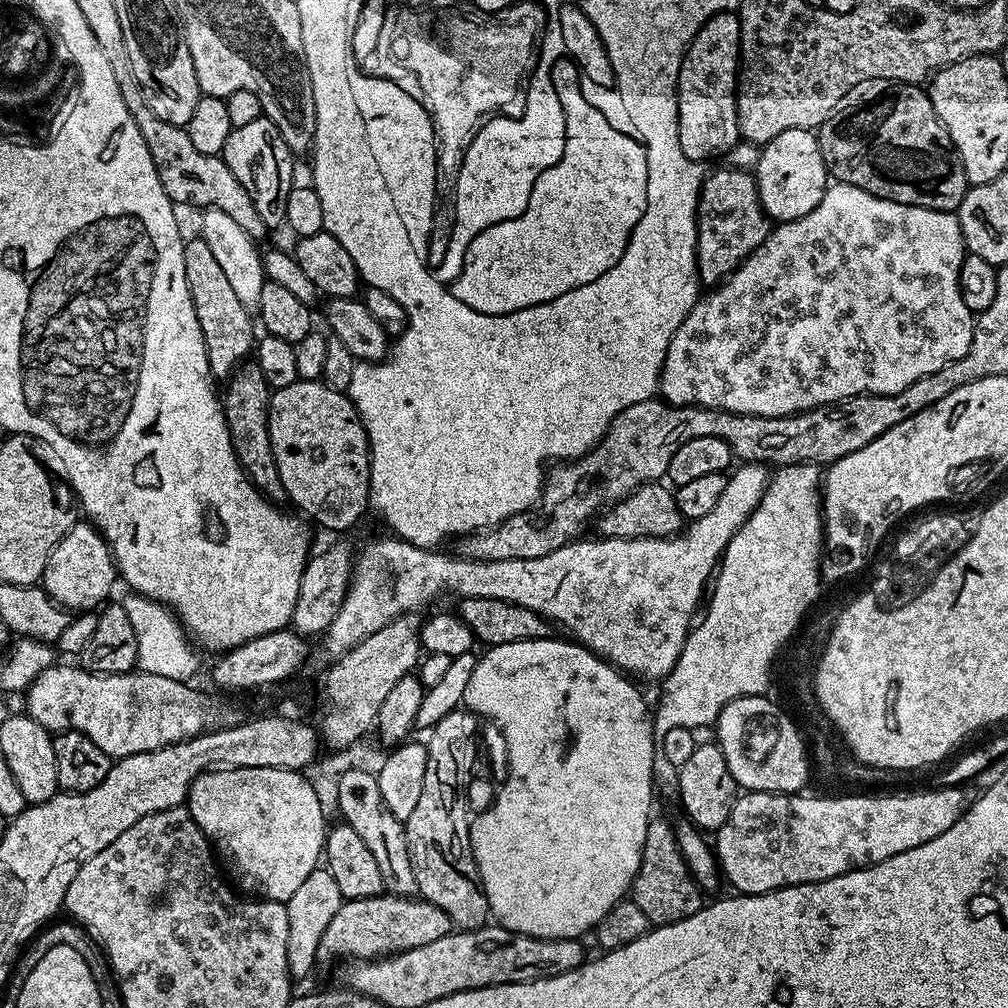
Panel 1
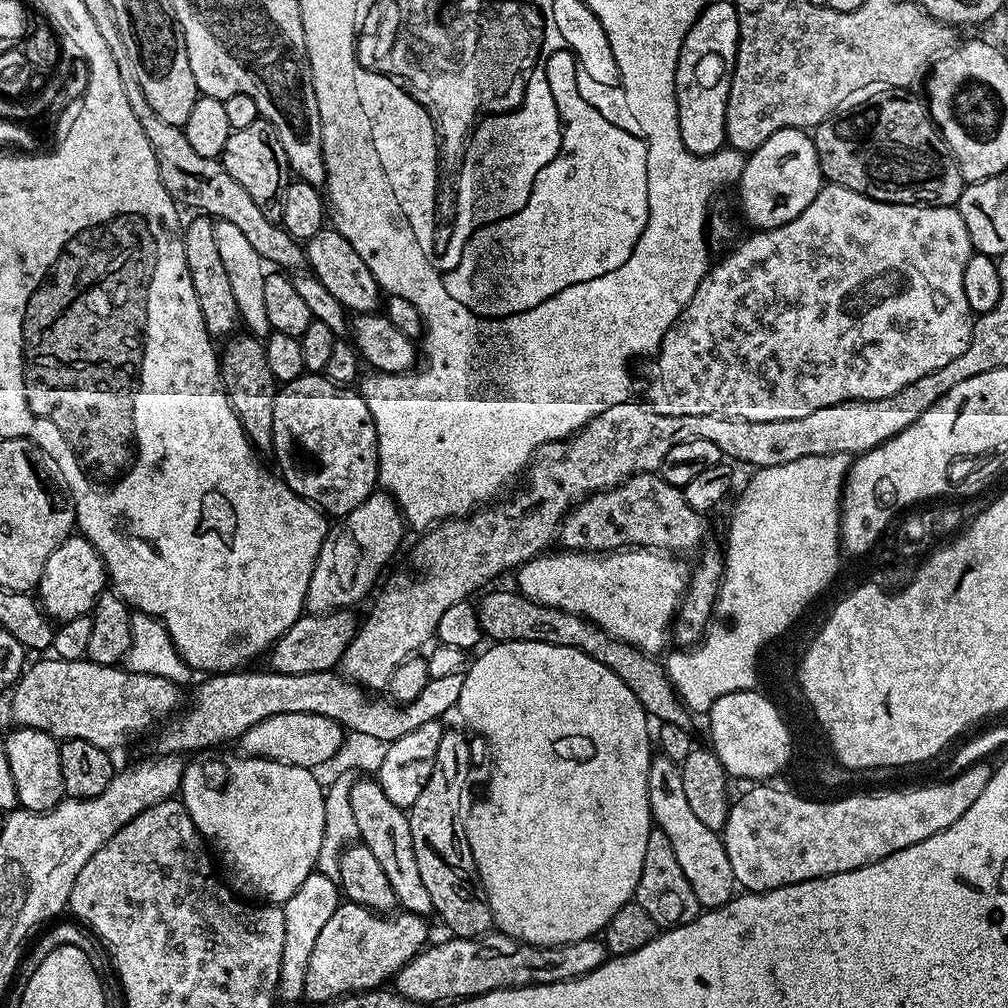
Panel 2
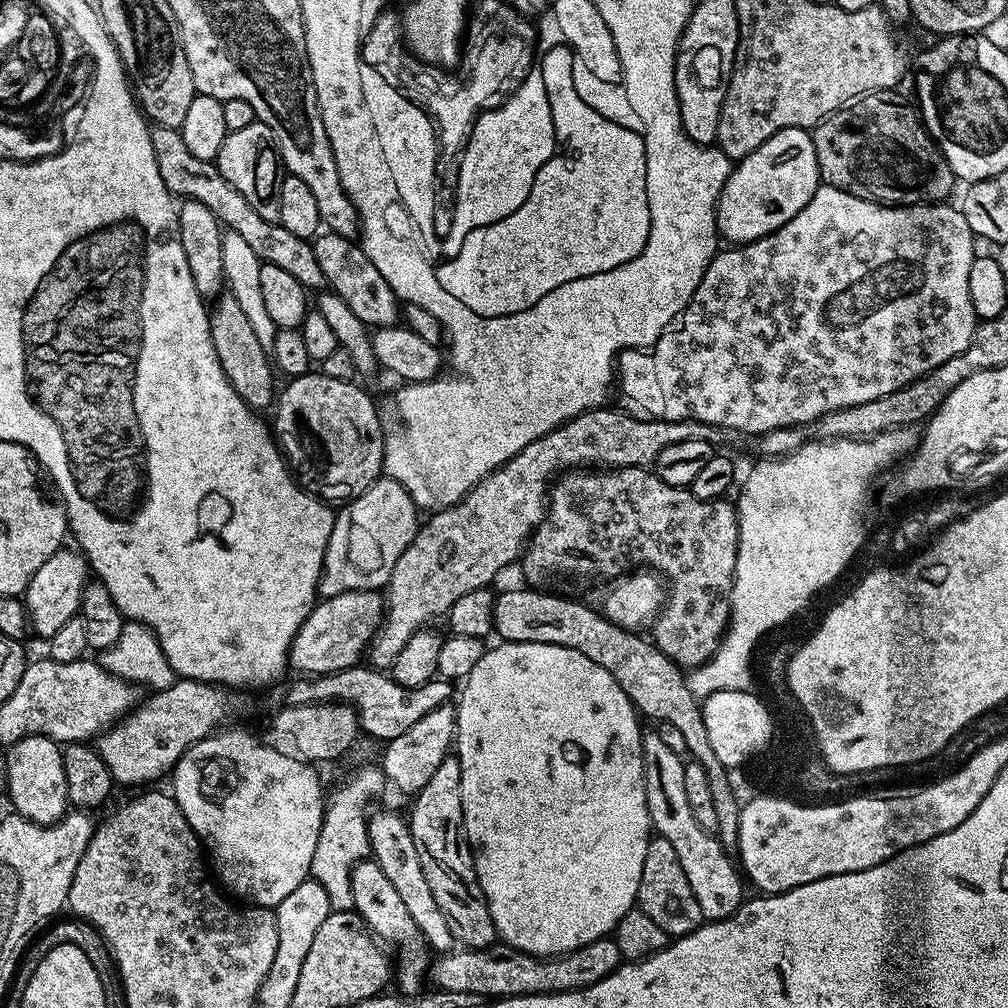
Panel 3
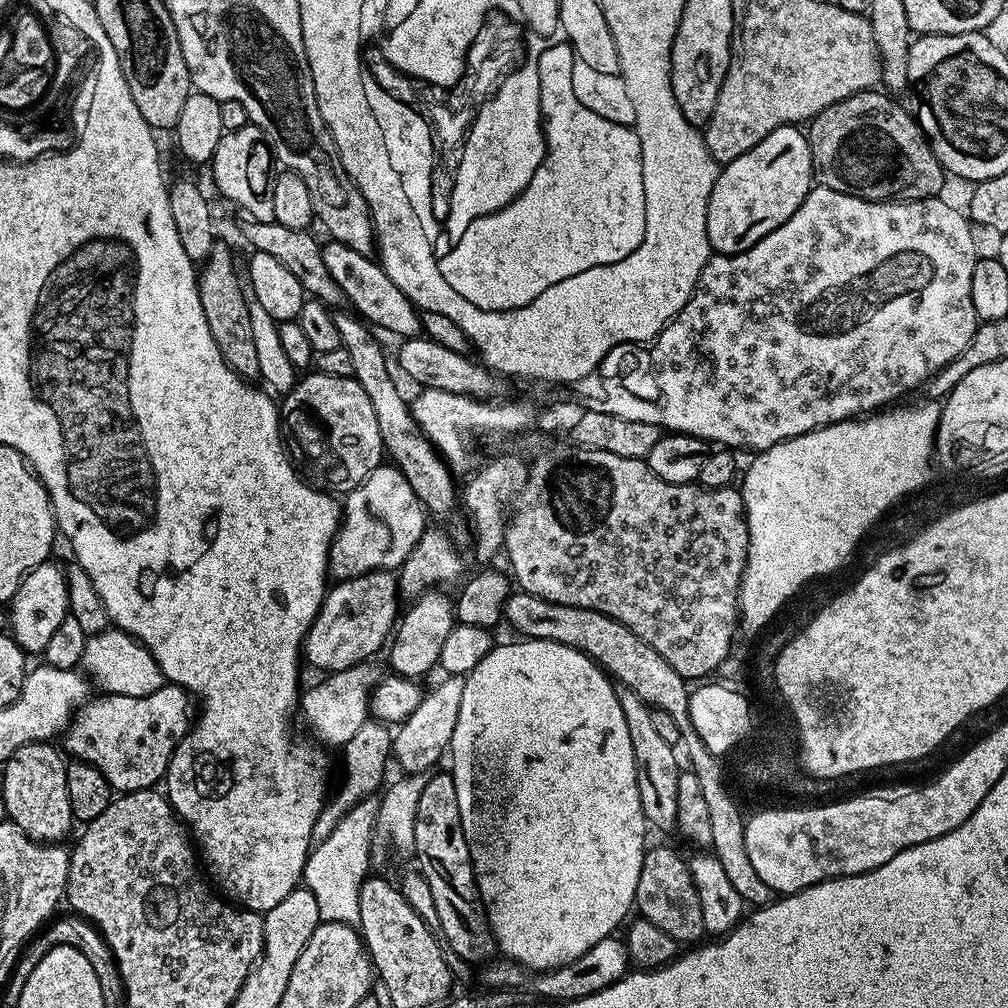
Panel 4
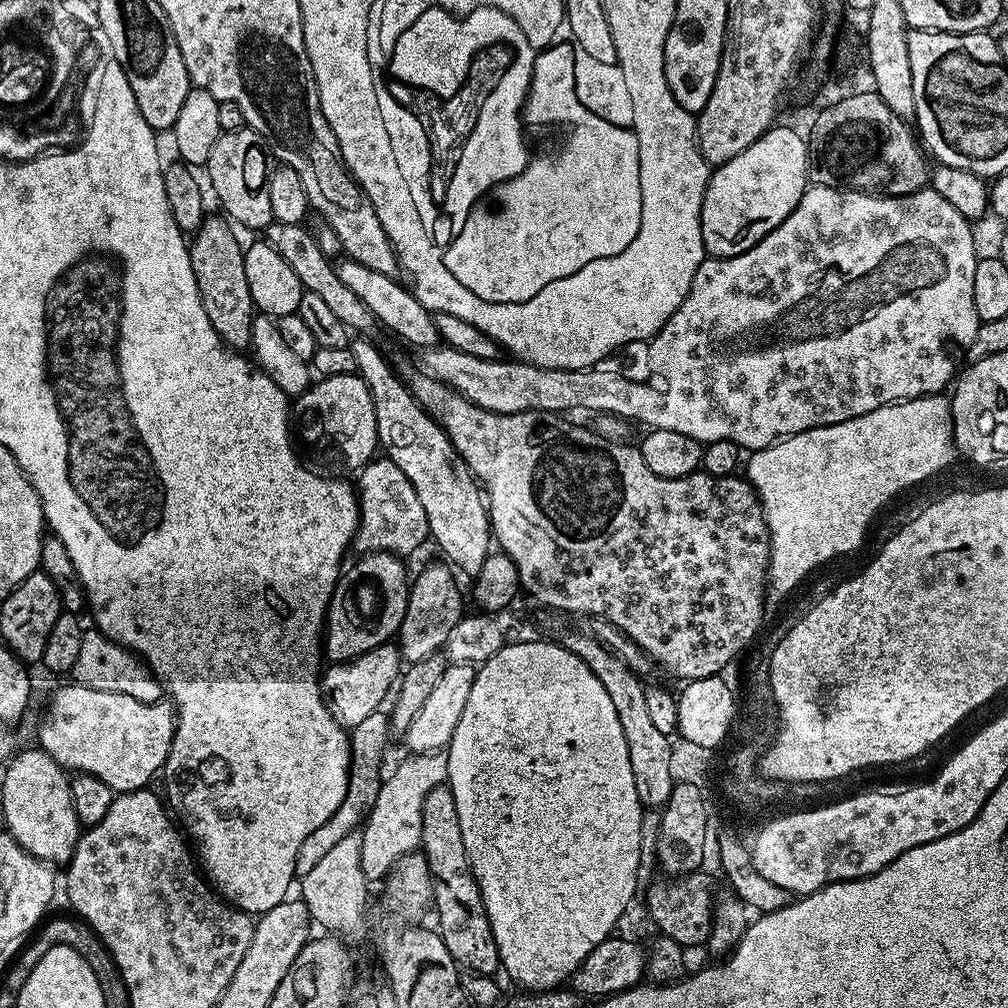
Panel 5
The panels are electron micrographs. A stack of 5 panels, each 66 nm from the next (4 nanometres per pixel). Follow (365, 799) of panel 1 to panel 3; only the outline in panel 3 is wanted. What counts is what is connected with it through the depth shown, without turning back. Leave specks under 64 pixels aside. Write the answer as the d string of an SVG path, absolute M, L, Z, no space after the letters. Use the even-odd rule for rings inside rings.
M378 810L375 813L373 811L368 816L367 834L373 859L385 871L386 878L401 895L406 911L410 918L414 918L414 926L418 926L418 930L424 936L425 945L436 954L453 951L457 947L456 939L454 934L450 934L450 926L446 926L442 910L438 910L438 901L430 891L430 882L426 882L426 874L422 874L422 862L418 862L418 850L414 850L414 838L407 821L388 810Z

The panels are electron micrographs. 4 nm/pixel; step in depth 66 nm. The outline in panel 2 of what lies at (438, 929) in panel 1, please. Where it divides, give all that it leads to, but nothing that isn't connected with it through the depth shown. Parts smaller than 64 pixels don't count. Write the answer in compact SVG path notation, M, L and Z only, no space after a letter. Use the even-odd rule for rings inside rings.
M340 903L334 914L330 914L326 927L318 933L314 951L310 954L310 966L306 966L303 999L323 1006L337 996L379 988L385 983L383 980L391 981L429 943L429 921L425 917L406 911L399 915L389 918L361 904Z

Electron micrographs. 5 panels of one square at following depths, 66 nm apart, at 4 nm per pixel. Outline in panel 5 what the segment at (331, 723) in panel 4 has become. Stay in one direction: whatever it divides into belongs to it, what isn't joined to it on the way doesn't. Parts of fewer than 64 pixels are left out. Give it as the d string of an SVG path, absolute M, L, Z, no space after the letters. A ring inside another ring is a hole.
M389 642L353 660L329 663L322 672L322 695L336 719L345 729L350 730L369 714L381 711L383 704L380 703L389 699L401 675L402 657L399 647Z

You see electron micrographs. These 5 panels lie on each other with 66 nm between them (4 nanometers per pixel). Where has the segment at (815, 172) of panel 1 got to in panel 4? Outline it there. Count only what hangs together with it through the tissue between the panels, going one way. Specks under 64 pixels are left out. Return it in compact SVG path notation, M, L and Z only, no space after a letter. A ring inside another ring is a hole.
M791 124L766 134L766 138L762 138L758 146L746 150L742 158L734 158L734 162L721 167L706 206L709 249L721 256L744 252L782 226L782 222L802 206L813 187L807 135Z

